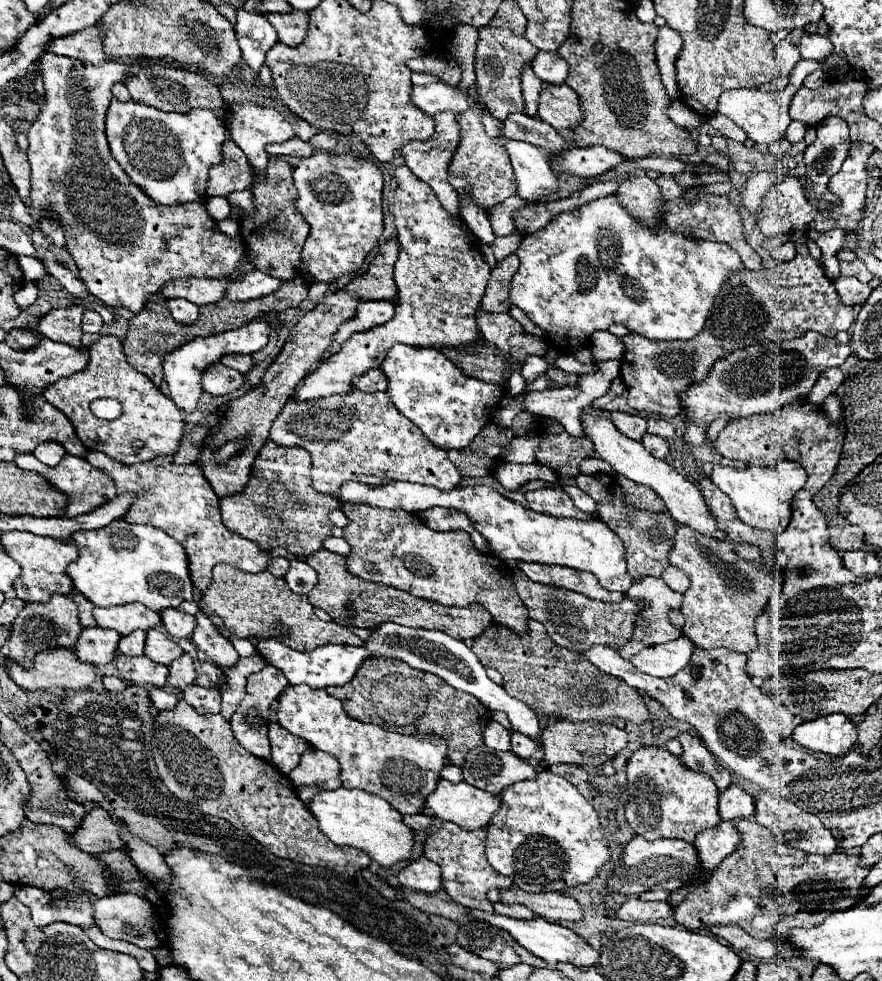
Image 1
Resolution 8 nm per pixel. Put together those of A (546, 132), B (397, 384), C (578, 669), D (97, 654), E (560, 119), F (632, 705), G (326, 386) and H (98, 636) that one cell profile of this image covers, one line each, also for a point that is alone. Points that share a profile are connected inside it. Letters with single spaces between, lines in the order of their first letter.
A
B
C F
D H
E
G

